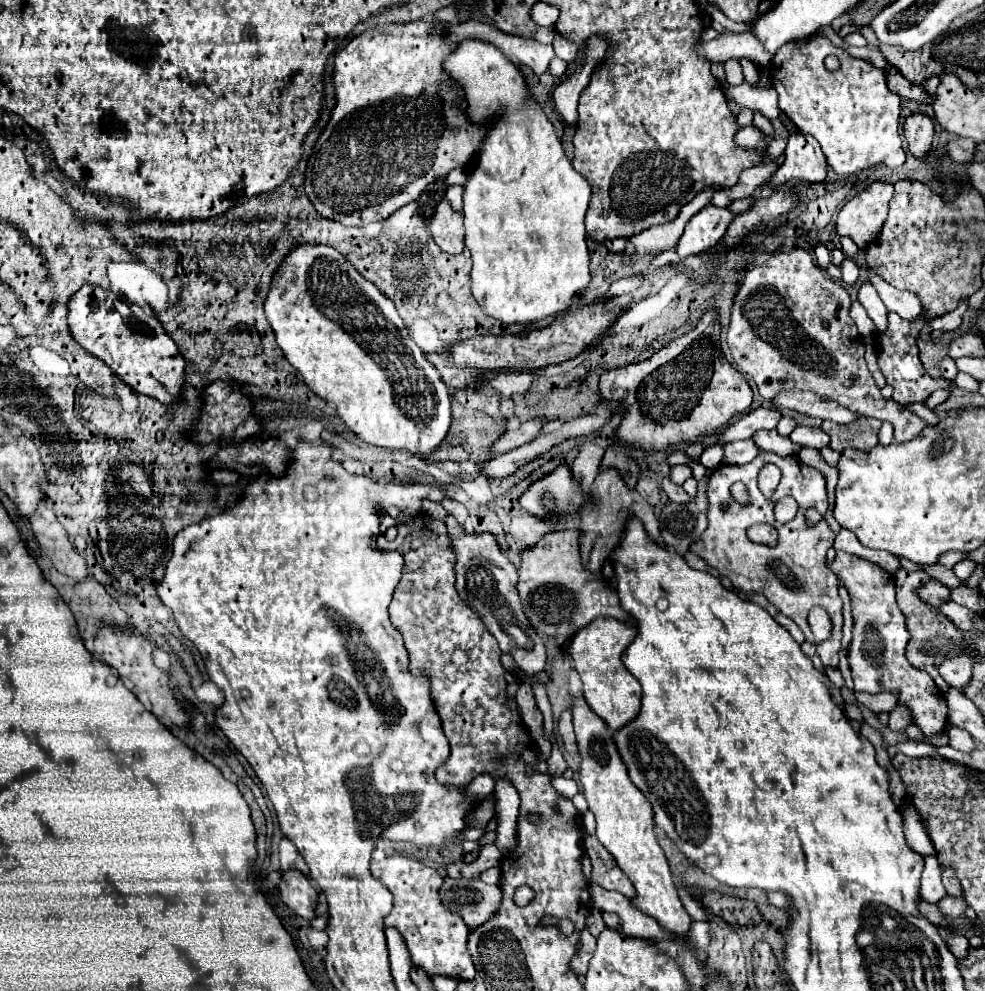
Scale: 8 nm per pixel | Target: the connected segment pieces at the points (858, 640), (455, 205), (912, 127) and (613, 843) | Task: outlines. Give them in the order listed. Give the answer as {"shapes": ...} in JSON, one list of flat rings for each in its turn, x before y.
{"shapes":[[[842,551,836,553,834,561,828,561,828,569,834,571,844,583,852,603,854,637,848,651,848,663,854,679,854,691,866,691,872,695,882,691,898,691,898,705,910,711,912,723,926,737,942,733,948,723,946,699,932,677,926,671,914,669,904,657,910,635,906,629,906,617,896,605,892,575,882,571,872,561]],[[460,185,451,186,445,192,445,197,449,200,452,208,456,211,462,210,463,192,464,192,464,189]],[[910,115,904,123,904,137,908,141,908,149,914,157,924,157,932,145,934,125,928,115]],[[582,697,576,699,572,715,574,715,574,729,578,737,580,755,582,755,582,763,580,763,582,791,590,811,596,817,598,841,608,849,616,865,632,881,636,895,630,899,630,903,644,915,654,917,668,935,672,935,678,943,688,947,690,945,688,931,692,927,692,919,678,897,678,889,672,881,666,855,654,837,652,805,642,795,642,791,630,781,628,771,616,751,612,733,606,729,604,721,590,711,590,707]]]}

